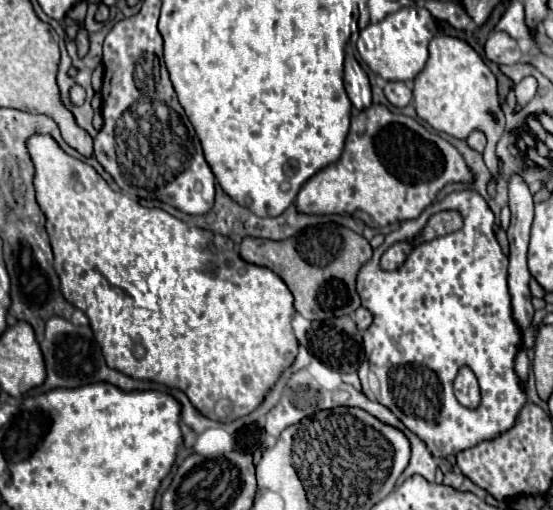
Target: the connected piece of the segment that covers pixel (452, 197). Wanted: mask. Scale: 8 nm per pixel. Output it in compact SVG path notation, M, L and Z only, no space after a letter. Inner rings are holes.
M475 190L453 192L441 202L427 206L419 218L401 222L399 230L393 230L385 236L385 242L375 248L373 258L359 270L357 292L361 296L361 306L373 314L373 324L363 332L365 356L369 368L379 376L381 396L379 402L393 410L401 422L413 430L431 450L433 456L459 454L467 448L477 446L483 440L495 440L503 432L515 426L517 414L527 402L527 392L519 386L519 378L513 370L515 356L521 350L521 330L513 320L511 312L511 294L507 288L507 266L509 260L501 252L501 246L493 234L495 216L489 210L487 202ZM459 206L463 226L457 232L435 238L417 246L407 262L393 272L383 272L379 268L381 254L397 240L419 234L425 222L443 210L453 210ZM461 366L469 366L479 380L481 402L475 410L463 408L453 394L453 380Z

